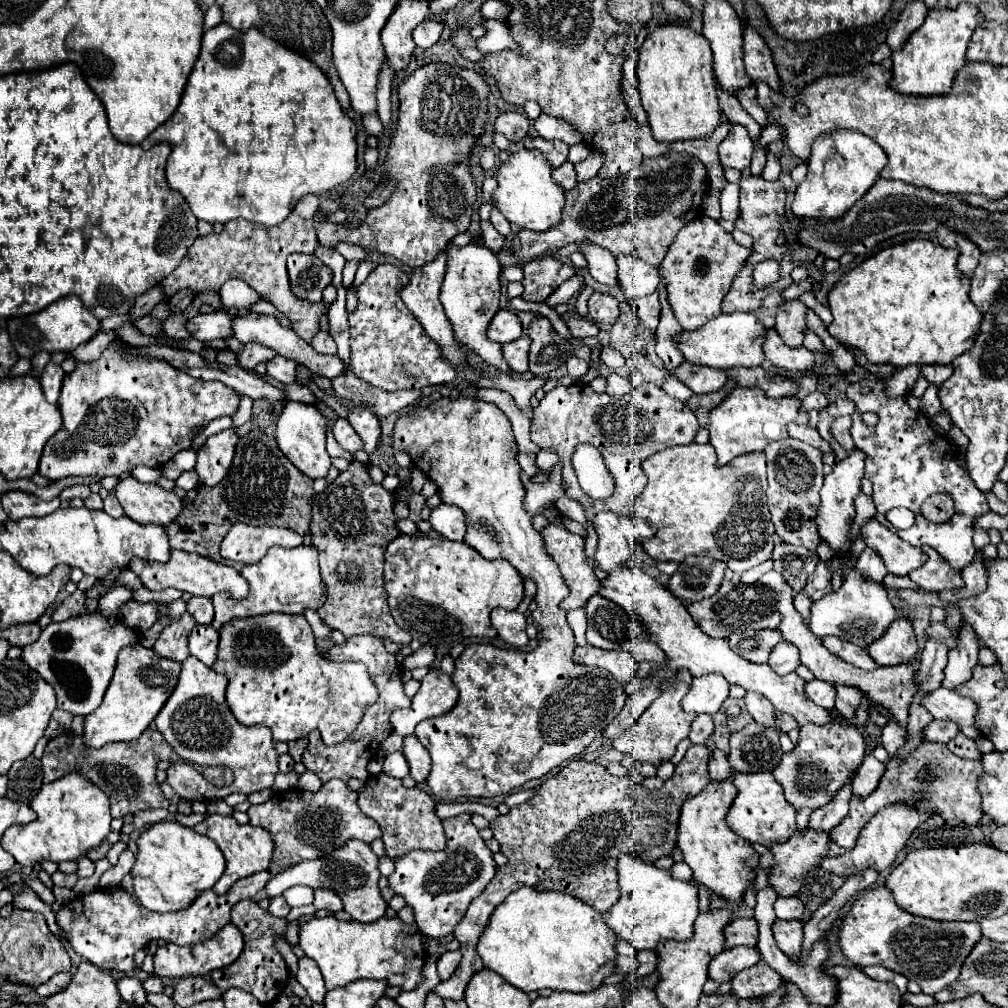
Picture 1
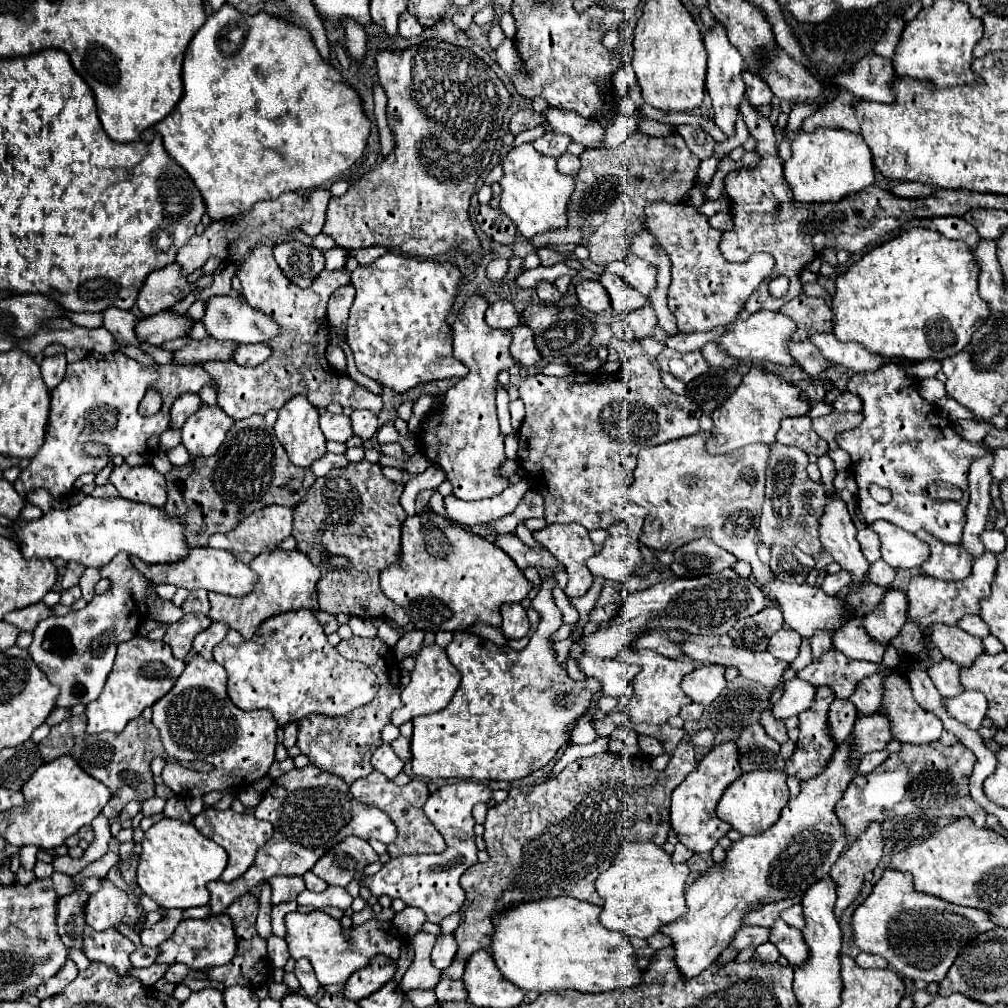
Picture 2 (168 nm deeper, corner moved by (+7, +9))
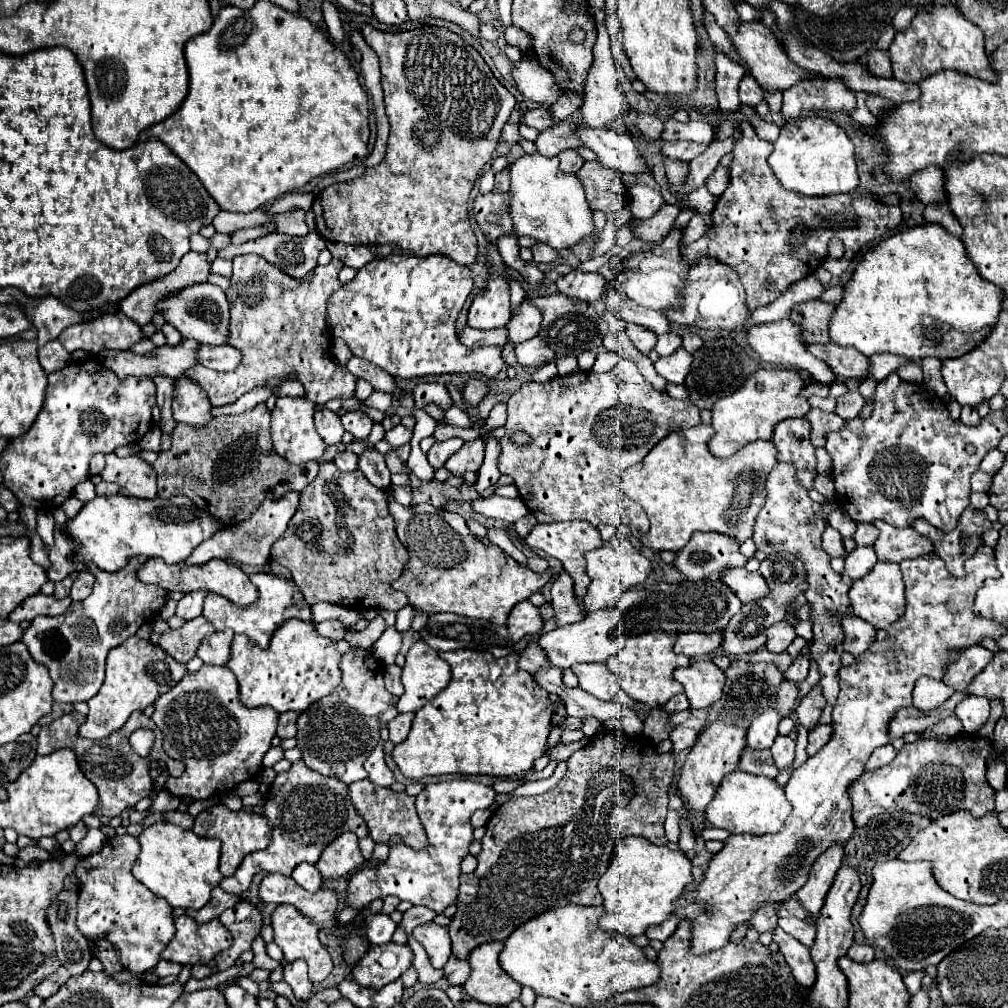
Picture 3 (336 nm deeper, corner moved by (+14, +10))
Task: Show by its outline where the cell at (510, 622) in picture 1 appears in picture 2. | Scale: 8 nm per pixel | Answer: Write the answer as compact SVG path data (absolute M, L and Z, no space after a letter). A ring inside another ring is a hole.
M503 603L501 605L501 617L503 617L503 623L501 623L501 631L507 639L521 639L527 635L529 631L529 621L527 621L527 615L525 615L525 609L521 605L515 605L515 603Z

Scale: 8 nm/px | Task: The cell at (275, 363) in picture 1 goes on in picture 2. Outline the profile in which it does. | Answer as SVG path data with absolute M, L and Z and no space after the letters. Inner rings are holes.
M255 343L255 345L239 345L237 349L235 349L235 355L233 355L233 361L235 363L239 363L239 365L259 365L259 363L263 363L263 361L267 361L269 359L269 355L271 355L273 351L271 351L271 347L269 345L265 345L265 343Z

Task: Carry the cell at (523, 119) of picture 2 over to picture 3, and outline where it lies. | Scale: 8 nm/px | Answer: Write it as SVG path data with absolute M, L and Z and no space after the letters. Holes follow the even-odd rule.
M538 108L538 110L528 110L524 116L522 116L522 120L528 124L528 126L532 126L532 128L536 128L536 130L546 130L546 128L550 128L550 126L554 126L554 116L552 116L552 112L548 110L548 108Z

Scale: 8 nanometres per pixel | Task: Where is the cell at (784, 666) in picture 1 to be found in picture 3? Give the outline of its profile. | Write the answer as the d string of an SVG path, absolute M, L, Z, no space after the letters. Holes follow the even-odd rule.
M778 622L778 624L774 624L774 626L770 626L768 630L766 630L766 636L768 636L768 642L766 642L766 648L770 650L770 652L784 652L786 648L788 648L788 644L796 638L796 634L794 634L794 628L788 624L788 622Z

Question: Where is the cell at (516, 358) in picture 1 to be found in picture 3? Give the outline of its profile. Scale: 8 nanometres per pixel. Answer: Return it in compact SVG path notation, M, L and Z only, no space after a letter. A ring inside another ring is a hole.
M532 338L528 342L518 344L516 356L522 366L532 366L532 368L540 368L544 364L554 362L554 352L540 338Z

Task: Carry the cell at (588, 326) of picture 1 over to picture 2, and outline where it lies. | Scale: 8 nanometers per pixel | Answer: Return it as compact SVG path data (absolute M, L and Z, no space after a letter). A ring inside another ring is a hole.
M539 283L537 295L539 295L539 299L541 299L545 305L557 305L557 303L561 301L561 295L559 295L559 291L555 289L555 285L549 285L549 283Z

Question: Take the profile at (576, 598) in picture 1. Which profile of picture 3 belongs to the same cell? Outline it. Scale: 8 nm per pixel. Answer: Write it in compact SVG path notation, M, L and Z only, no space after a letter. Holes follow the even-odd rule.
M570 520L570 522L558 522L558 524L536 524L532 528L532 532L524 538L524 542L532 548L532 550L540 550L548 556L554 556L562 562L564 570L572 576L574 580L574 594L576 596L584 596L588 586L590 586L590 578L586 574L586 560L584 560L584 552L588 550L596 550L604 544L604 540L600 538L600 532L586 524L584 520Z

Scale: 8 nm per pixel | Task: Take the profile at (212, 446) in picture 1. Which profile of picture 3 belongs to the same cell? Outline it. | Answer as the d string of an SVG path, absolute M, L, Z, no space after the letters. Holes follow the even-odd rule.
M178 378L174 380L174 420L186 422L190 426L204 426L210 422L210 408L206 392L190 378Z

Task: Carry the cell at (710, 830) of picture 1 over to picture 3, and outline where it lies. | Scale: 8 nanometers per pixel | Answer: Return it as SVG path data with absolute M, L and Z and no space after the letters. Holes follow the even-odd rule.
M712 722L710 726L706 726L698 738L696 744L692 746L686 764L682 768L680 774L680 782L678 782L678 790L684 796L684 804L692 810L706 810L708 802L714 798L722 778L730 772L734 772L738 768L740 762L740 754L746 748L746 730L740 726L726 726L724 722Z

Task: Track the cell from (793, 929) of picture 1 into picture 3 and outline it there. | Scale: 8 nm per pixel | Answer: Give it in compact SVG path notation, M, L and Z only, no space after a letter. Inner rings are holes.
M782 928L774 930L774 942L778 942L780 952L784 954L788 966L792 968L798 986L810 990L810 986L816 982L816 964L810 958L810 948L806 948L802 942L786 934Z

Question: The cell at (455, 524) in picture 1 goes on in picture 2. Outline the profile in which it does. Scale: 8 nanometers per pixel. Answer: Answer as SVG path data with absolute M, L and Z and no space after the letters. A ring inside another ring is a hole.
M523 477L519 483L509 485L503 493L499 493L491 499L461 501L461 499L449 495L443 499L443 505L447 511L447 519L451 523L473 527L477 523L489 523L489 521L495 521L495 519L511 513L529 489L531 489L529 479Z

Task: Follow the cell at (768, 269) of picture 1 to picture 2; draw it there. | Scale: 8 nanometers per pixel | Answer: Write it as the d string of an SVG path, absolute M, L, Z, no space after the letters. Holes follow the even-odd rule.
M659 201L647 205L645 213L647 229L671 259L669 309L677 317L681 333L711 331L731 323L741 313L747 297L773 273L775 259L769 253L751 255L745 263L725 261L719 251L723 231L713 229L697 207Z

